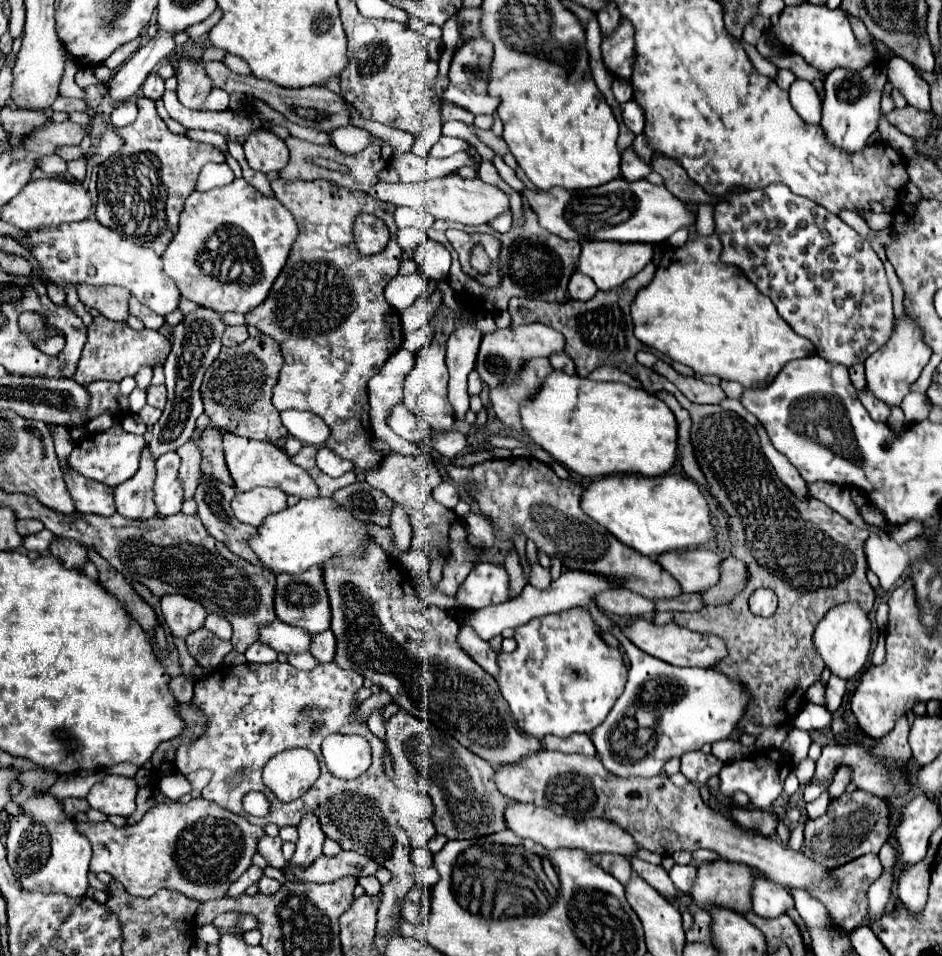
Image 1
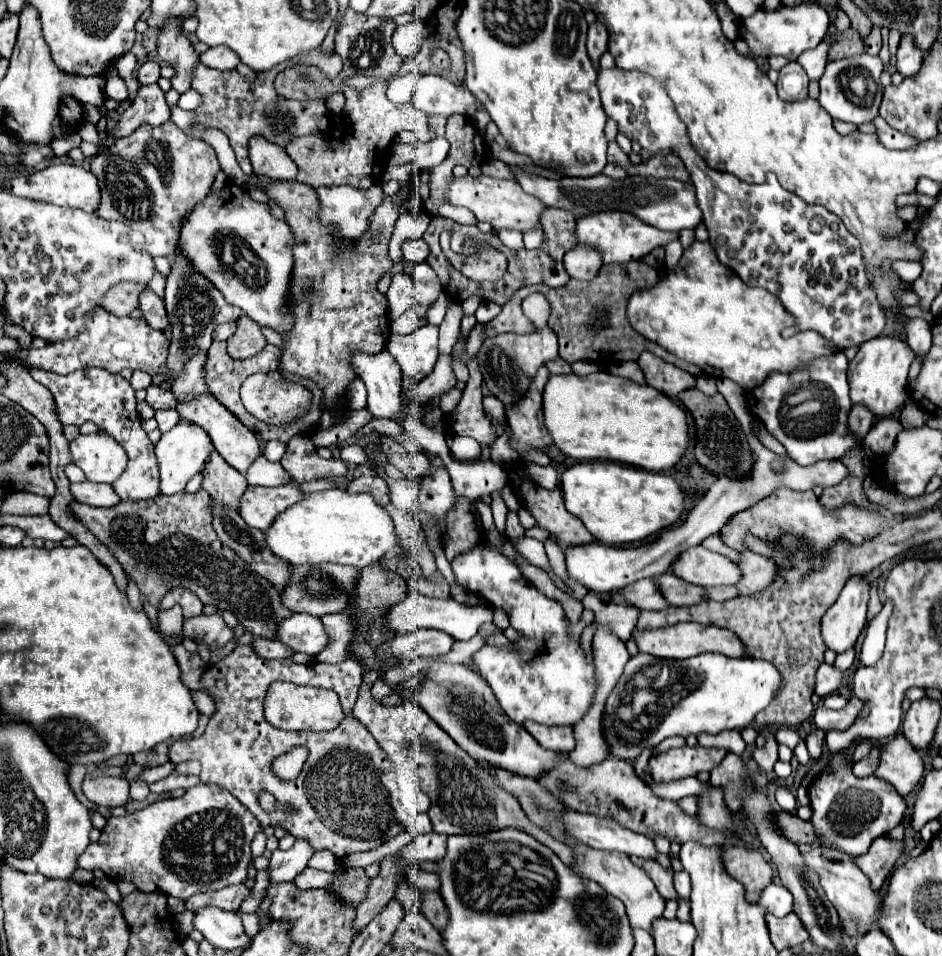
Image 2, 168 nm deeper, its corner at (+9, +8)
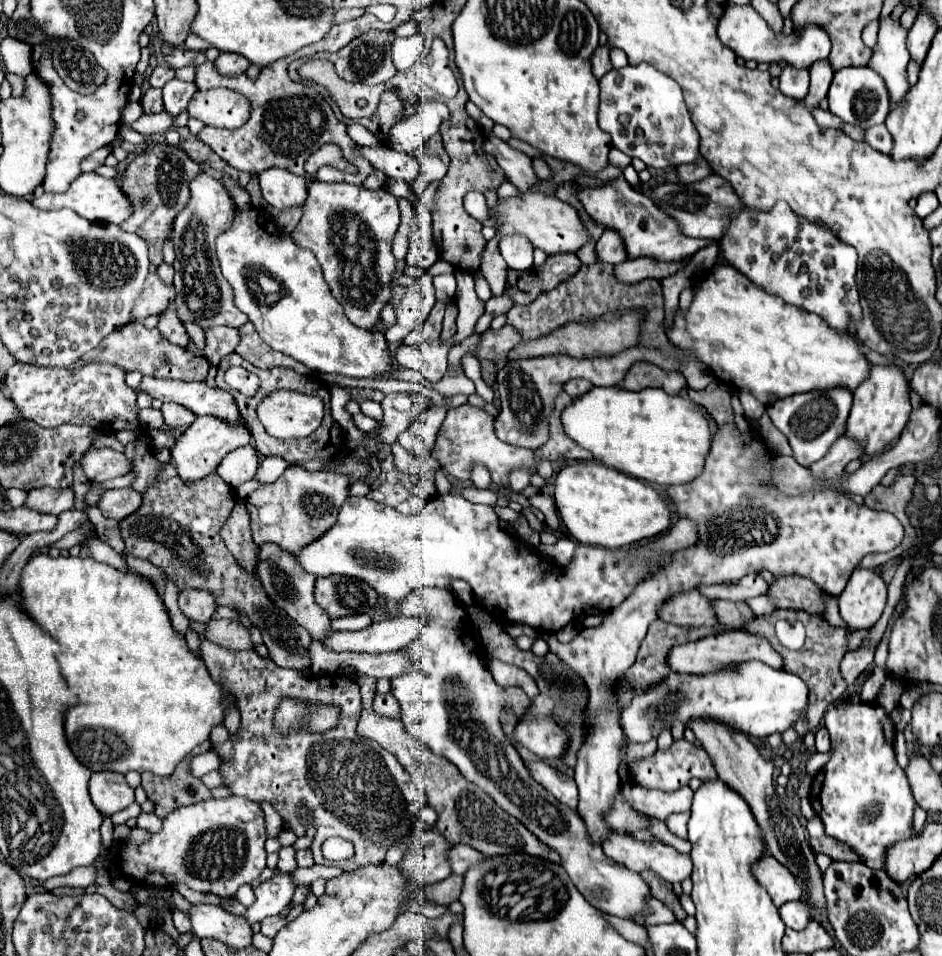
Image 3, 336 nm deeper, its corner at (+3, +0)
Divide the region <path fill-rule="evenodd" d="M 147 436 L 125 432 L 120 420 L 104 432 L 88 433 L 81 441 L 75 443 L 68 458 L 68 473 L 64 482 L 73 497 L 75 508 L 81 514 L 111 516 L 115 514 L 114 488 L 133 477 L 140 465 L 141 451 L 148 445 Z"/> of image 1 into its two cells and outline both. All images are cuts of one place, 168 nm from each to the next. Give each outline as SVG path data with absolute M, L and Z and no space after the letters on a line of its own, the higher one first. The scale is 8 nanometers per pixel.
M116 420L108 430L93 435L88 433L81 441L75 443L68 458L68 465L70 469L74 469L86 478L102 482L110 488L116 488L137 472L141 451L148 445L148 441L147 436L125 432L120 420Z
M70 468L68 473L64 474L64 482L73 497L75 508L81 514L97 514L99 516L115 514L114 488L86 478Z

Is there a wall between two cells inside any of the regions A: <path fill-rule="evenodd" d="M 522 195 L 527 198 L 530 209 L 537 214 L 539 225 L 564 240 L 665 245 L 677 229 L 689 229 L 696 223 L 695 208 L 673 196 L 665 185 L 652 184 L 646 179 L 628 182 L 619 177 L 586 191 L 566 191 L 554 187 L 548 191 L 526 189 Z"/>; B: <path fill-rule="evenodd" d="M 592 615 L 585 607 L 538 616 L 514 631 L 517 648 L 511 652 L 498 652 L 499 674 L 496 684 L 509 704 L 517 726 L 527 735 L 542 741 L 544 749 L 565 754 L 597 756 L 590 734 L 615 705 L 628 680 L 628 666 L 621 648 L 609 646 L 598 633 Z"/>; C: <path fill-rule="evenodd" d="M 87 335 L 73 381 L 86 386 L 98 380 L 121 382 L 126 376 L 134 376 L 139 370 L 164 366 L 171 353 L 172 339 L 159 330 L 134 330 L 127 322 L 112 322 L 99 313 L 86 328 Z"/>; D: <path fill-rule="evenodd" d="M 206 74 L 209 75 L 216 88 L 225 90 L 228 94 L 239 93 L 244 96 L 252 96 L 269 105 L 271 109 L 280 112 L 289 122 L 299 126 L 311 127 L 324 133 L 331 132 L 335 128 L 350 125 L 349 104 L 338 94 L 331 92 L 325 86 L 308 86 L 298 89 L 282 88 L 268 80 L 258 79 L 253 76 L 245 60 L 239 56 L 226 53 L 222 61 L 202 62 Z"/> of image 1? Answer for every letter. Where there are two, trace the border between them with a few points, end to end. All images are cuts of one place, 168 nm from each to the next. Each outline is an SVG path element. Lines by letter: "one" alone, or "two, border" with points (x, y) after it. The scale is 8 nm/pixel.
A: one
B: two, border (589, 735), (581, 732), (576, 732), (566, 737), (548, 734), (542, 740)
C: one
D: two, border (222, 61), (235, 73), (251, 73)

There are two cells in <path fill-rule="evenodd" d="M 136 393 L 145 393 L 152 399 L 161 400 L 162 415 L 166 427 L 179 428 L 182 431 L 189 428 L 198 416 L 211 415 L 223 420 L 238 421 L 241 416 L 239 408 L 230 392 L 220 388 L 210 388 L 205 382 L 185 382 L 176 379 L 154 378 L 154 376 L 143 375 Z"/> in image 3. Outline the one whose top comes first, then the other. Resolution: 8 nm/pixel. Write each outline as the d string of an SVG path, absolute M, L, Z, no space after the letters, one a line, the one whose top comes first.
M143 375L135 392L145 393L162 403L182 405L197 417L211 415L228 421L238 421L241 418L232 394L217 387L210 388L205 382L185 382Z
M165 402L161 407L166 427L179 428L182 431L189 428L196 420L194 412L174 402Z

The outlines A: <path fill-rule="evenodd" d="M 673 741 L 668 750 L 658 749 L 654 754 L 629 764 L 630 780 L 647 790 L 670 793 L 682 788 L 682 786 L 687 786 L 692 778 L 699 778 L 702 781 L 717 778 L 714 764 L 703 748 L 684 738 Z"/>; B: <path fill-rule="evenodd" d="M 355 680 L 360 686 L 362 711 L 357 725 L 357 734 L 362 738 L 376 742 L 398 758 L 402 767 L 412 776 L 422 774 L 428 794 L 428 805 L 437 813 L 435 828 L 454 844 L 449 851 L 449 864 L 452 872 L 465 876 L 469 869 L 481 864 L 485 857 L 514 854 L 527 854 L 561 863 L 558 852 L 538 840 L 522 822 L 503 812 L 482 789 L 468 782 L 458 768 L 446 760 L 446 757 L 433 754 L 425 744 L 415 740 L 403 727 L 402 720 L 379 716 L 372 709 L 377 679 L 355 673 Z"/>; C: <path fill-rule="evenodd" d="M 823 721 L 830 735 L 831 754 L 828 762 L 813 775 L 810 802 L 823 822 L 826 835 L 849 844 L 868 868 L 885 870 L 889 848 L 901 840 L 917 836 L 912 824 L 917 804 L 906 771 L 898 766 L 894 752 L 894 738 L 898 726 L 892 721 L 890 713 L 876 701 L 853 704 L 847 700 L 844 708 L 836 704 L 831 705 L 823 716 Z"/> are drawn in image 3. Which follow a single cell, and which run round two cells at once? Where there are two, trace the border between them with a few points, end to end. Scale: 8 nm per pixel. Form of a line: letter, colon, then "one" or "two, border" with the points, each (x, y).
A: one
B: two, border (454, 845), (465, 843), (474, 847), (485, 856)
C: one

